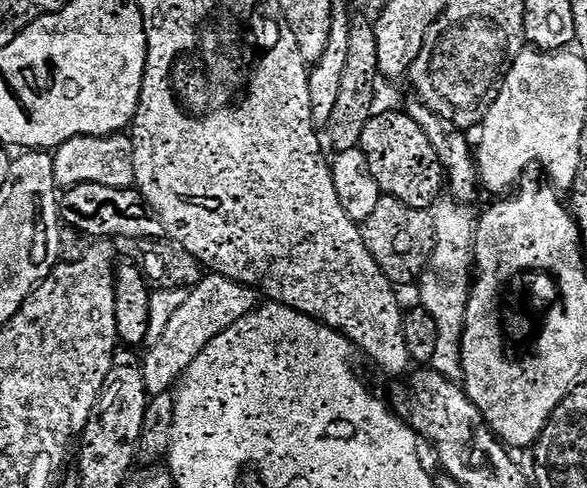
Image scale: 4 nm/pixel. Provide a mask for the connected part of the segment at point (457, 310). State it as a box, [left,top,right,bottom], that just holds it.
[417,203,474,381]

